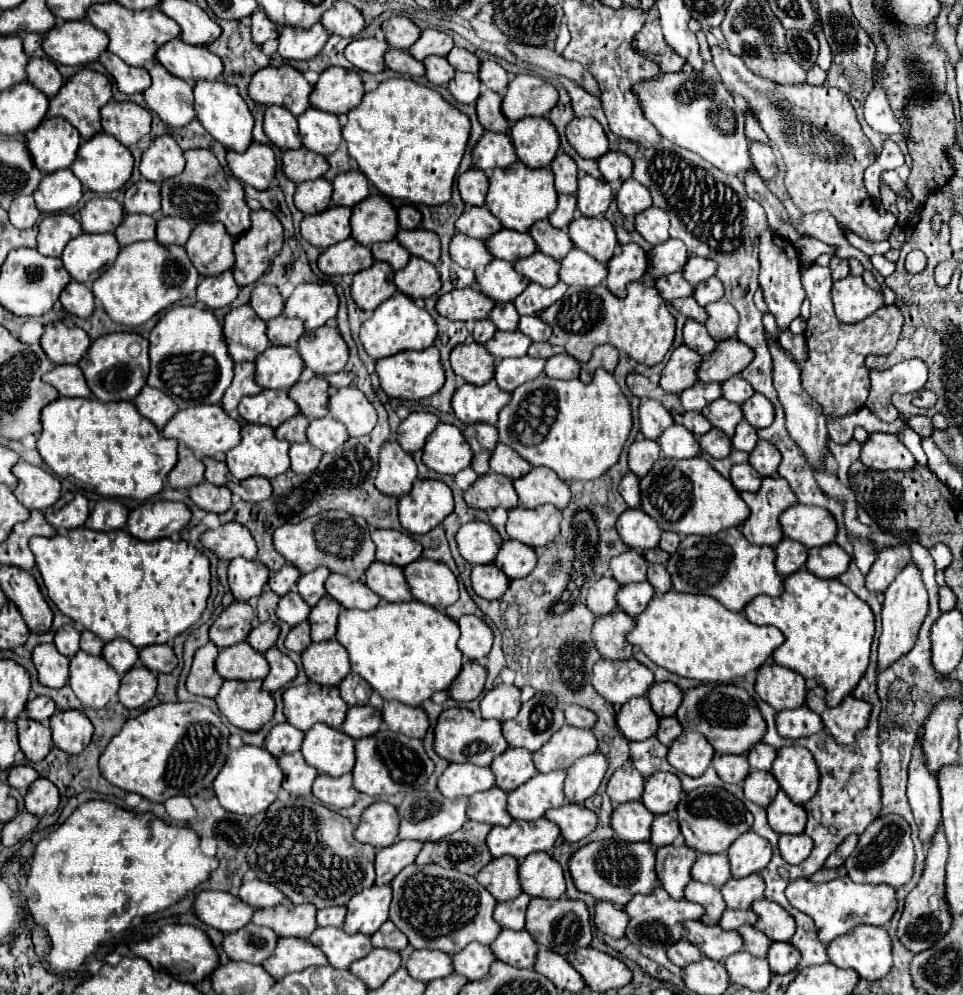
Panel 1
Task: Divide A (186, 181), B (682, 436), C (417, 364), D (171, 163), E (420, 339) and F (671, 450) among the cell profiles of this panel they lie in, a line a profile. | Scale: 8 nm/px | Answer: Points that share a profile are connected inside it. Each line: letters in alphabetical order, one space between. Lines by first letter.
A
B F
C
D
E

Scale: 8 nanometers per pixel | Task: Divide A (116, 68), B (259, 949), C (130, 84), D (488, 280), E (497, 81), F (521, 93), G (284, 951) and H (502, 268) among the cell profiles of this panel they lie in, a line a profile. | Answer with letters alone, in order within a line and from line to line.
A C
B
D H
E
F
G

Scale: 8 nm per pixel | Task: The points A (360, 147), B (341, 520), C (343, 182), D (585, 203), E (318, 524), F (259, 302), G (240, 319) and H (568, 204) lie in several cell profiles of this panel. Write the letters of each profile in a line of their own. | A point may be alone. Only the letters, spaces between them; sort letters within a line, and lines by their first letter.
A
B E
C
D
F
G
H

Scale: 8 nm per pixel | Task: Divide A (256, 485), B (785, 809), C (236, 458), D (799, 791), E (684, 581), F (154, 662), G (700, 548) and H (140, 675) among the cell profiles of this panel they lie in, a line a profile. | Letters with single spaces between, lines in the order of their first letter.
A
B
C
D
E G
F
H

